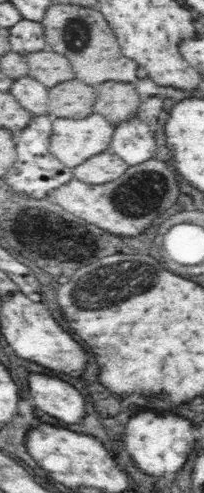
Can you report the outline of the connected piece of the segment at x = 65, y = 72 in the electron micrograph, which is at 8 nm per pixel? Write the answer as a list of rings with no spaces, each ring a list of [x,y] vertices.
[[[47,48],[26,55],[29,75],[48,89],[74,77],[74,68],[66,56]]]

